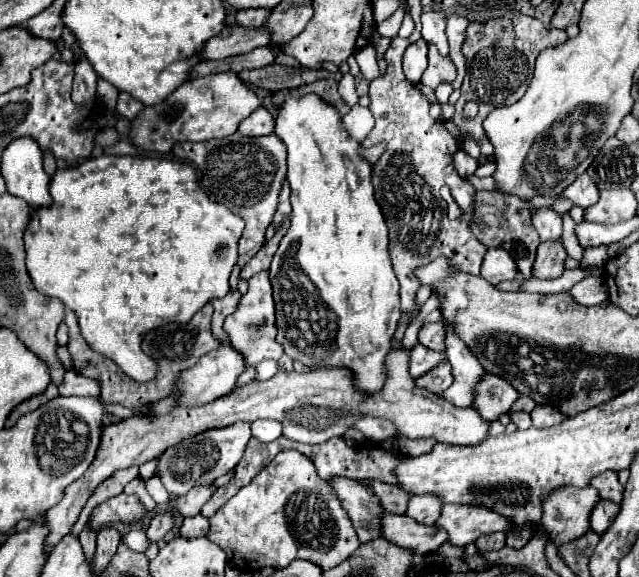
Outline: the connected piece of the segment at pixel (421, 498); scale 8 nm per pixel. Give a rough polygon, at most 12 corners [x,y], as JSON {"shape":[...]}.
{"shape":[[415,495],[407,515],[419,523],[433,525],[443,509],[439,497]]}

